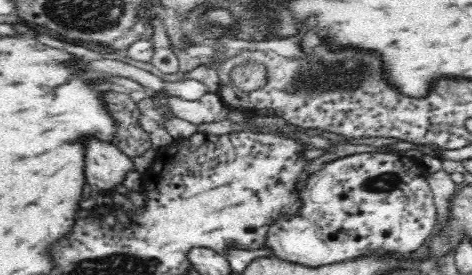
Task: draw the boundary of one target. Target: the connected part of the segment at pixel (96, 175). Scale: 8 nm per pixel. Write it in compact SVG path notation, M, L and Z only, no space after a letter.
M85 135L81 137L81 145L83 173L93 189L113 189L113 185L121 185L121 177L127 171L135 171L131 157L117 149L113 143L101 141L93 135Z

